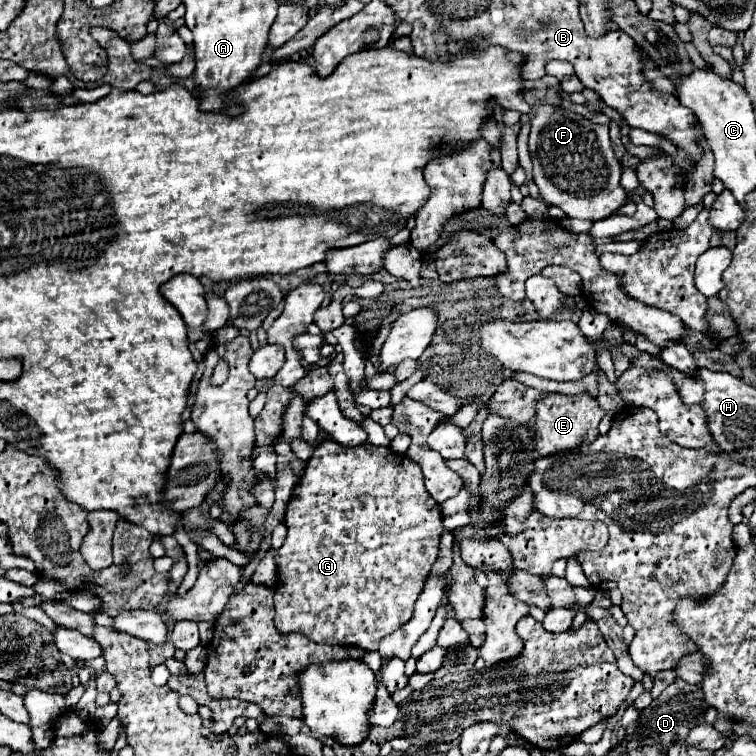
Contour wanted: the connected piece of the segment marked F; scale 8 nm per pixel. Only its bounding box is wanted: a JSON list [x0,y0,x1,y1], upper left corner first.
[530,105,628,221]

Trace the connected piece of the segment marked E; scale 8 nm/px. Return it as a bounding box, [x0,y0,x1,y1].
[536,393,604,457]

